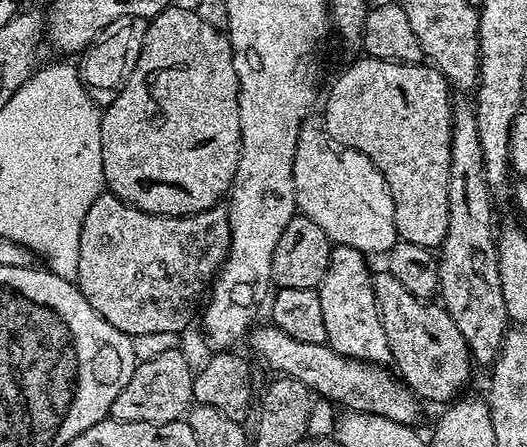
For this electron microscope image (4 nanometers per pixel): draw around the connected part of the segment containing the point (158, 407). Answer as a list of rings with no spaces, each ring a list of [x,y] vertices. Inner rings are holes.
[[[170,347],[167,351],[158,351],[151,359],[137,364],[128,377],[128,385],[120,389],[116,401],[112,401],[109,418],[119,419],[125,423],[171,423],[182,419],[189,412],[194,403],[194,377],[196,371],[186,360],[186,355],[176,348]]]

